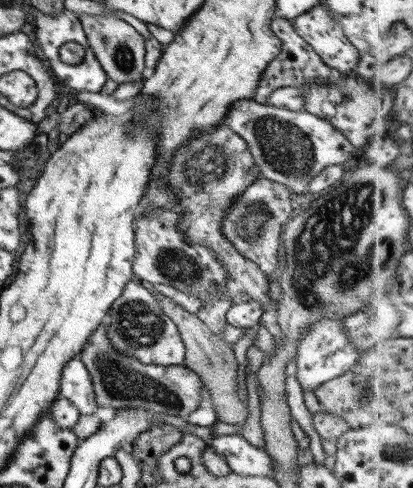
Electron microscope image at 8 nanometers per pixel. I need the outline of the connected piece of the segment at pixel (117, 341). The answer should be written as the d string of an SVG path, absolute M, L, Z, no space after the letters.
M128 282L105 315L105 335L111 348L142 365L173 366L184 361L184 346L176 325L159 307L155 297L136 282Z

